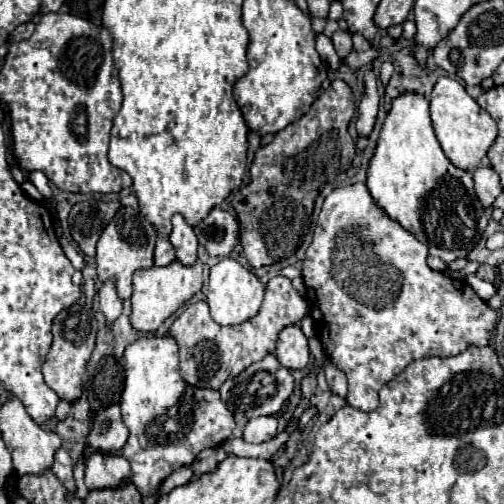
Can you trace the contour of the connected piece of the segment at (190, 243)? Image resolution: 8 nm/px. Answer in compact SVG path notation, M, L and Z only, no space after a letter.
M181 214L173 216L173 232L169 236L169 242L175 248L177 254L177 262L181 262L183 266L193 266L197 260L197 236L193 232L193 228L185 222L185 218Z

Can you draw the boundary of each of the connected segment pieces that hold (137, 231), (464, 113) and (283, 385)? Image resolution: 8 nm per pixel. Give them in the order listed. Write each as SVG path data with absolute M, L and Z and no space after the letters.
M121 206L115 214L115 218L107 224L103 230L99 242L97 242L97 276L101 282L111 280L117 288L117 296L121 300L131 296L131 276L139 268L151 268L153 266L153 248L155 248L157 232L151 226L151 222L139 214L139 210Z
M441 76L431 92L431 120L433 120L433 128L435 128L437 140L445 152L445 156L457 168L463 168L467 172L473 172L481 164L491 142L497 138L497 124L491 118L491 114L487 114L487 110L483 110L465 92L461 82L457 82L449 76Z
M269 354L261 362L251 364L239 376L229 378L221 386L221 398L231 412L243 412L247 418L255 418L255 416L265 416L265 414L277 414L281 406L285 404L285 400L291 396L293 386L295 386L295 380L291 372L283 368L273 354Z

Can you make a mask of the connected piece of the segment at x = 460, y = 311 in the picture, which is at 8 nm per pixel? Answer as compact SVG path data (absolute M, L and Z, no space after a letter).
M361 182L337 188L325 198L301 274L307 288L309 314L325 356L347 376L347 404L365 412L379 406L381 386L401 374L413 360L455 356L469 346L487 346L497 324L497 312L465 280L453 280L427 266L427 246L393 222L373 202L367 186Z

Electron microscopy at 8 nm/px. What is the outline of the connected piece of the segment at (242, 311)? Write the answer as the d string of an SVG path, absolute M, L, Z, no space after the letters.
M223 258L215 266L211 266L209 286L207 286L207 304L211 308L213 320L225 326L233 326L245 322L247 318L253 318L263 302L263 290L265 288L261 280L251 270L247 270L233 258Z

